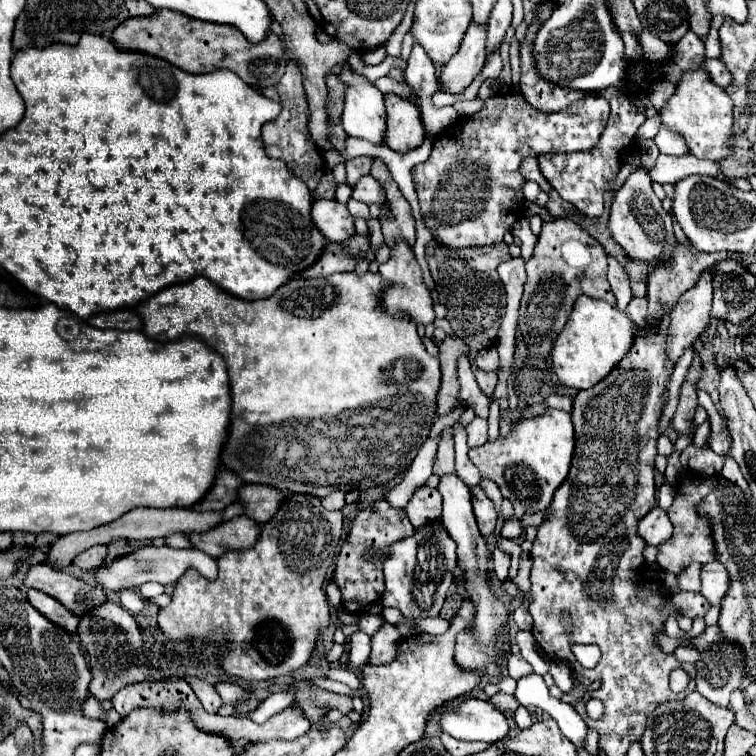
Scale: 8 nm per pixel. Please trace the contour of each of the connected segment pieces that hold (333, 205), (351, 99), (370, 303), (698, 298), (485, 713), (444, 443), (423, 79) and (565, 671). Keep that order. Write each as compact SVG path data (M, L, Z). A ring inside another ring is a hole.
M315 200L311 206L311 220L329 242L343 242L353 236L353 216L347 206L337 200Z
M343 68L339 76L349 86L341 116L345 132L353 138L363 138L375 146L381 146L387 132L387 116L381 92L365 76L353 72L351 68Z
M349 272L349 274L333 274L327 278L313 278L313 280L293 278L287 284L283 284L279 290L275 290L273 296L249 302L223 292L211 280L199 276L187 284L175 284L163 288L159 294L153 294L151 298L147 298L145 304L137 308L137 314L143 322L145 336L151 340L173 342L183 336L193 336L223 356L229 372L229 384L231 384L231 424L229 424L227 440L221 450L221 468L231 470L247 484L267 484L281 492L303 492L303 494L313 494L323 498L331 490L343 490L343 492L367 490L403 474L409 468L411 460L415 458L419 446L427 440L435 416L435 408L437 408L435 394L441 382L439 358L427 354L421 338L417 336L415 324L407 316L403 320L403 316L391 318L383 314L383 310L379 308L379 296L383 290L381 286L383 286L383 278L371 272L367 272L365 276L357 276L355 272Z
M705 270L695 284L695 288L687 290L679 296L671 312L671 326L667 336L667 356L677 362L681 352L701 336L705 326L709 324L713 286L711 286L711 270Z
M467 698L461 706L447 708L439 716L441 730L457 740L495 742L509 732L507 718L489 702Z
M445 428L441 432L441 440L437 446L437 458L433 464L433 472L437 476L443 474L453 474L455 466L453 466L453 436L451 436L451 428Z
M413 44L411 56L405 68L405 82L411 84L411 88L415 90L415 94L419 94L421 100L431 98L431 94L439 90L435 64L431 62L431 58L427 56L421 44Z
M557 660L551 662L551 670L549 670L555 678L555 684L563 690L563 692L569 692L573 688L573 682L571 682L571 668L567 664L561 664Z

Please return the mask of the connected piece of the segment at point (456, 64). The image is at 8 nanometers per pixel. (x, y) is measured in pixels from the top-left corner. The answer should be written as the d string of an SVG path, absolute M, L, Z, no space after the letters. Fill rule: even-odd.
M471 24L459 52L441 68L441 84L449 94L461 94L481 72L485 60L485 26Z

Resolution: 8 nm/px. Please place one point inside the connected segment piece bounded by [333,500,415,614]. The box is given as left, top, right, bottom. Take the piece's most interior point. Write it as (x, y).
(358, 573)

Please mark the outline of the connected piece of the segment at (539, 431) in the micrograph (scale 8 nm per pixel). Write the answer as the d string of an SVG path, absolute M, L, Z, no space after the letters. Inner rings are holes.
M545 410L545 414L535 418L523 418L511 426L507 436L497 436L497 440L487 442L479 448L469 450L471 462L481 470L483 478L497 482L501 494L511 500L515 508L515 520L503 524L501 534L505 538L517 538L523 534L517 518L523 514L545 512L553 498L553 492L567 478L569 464L573 456L573 424L569 412Z

